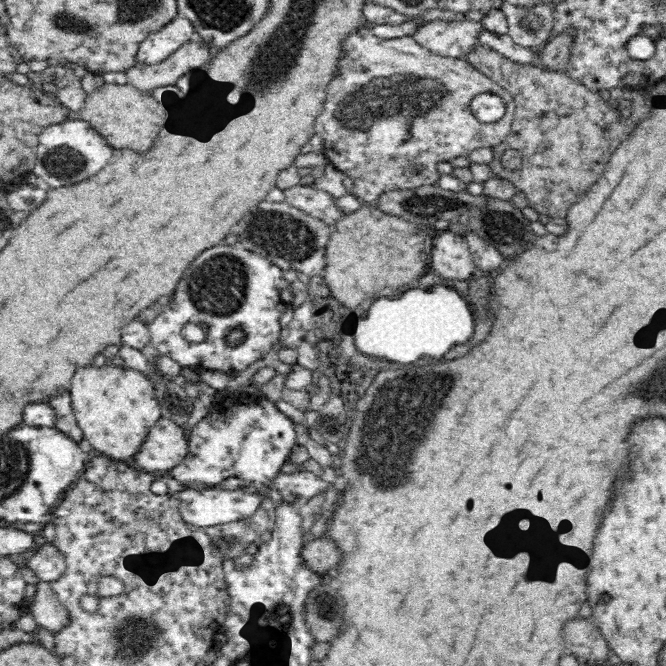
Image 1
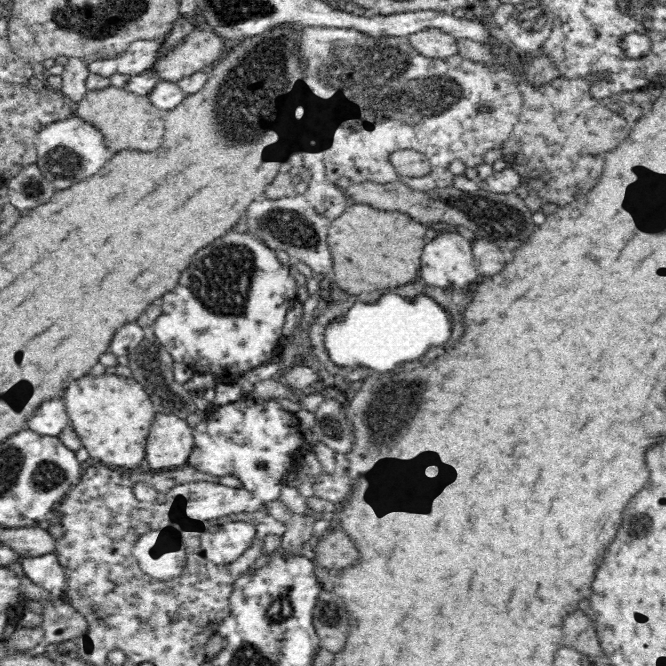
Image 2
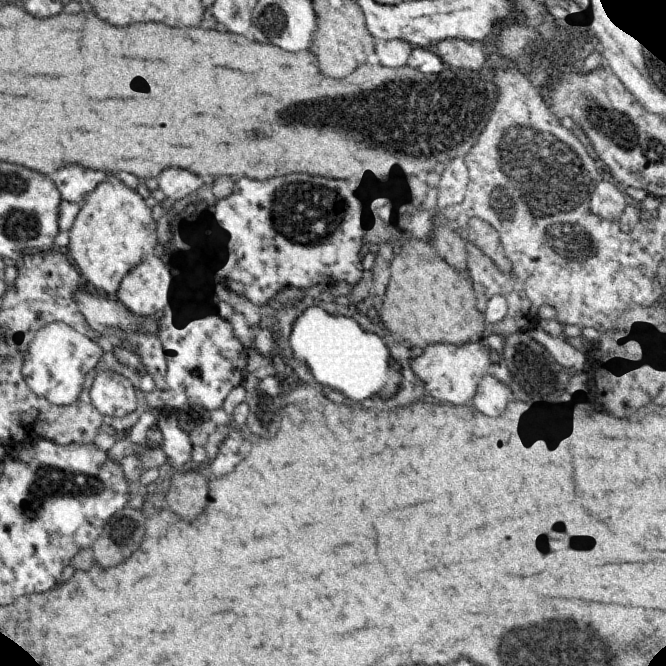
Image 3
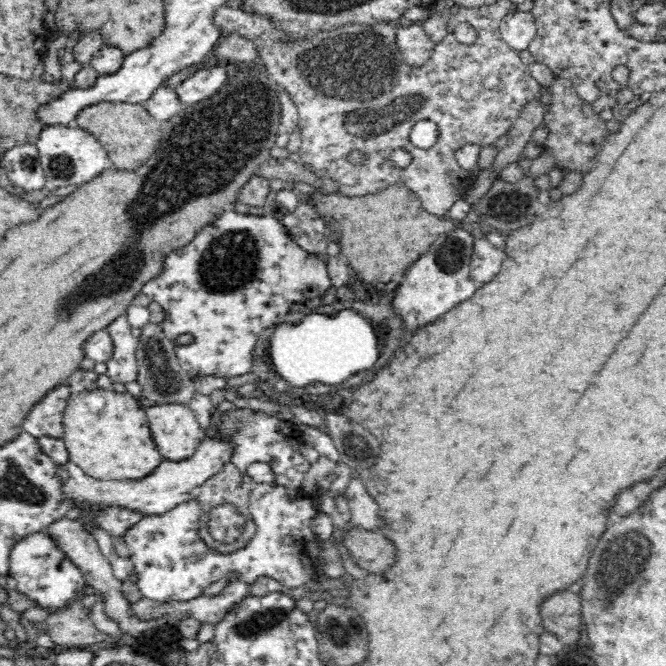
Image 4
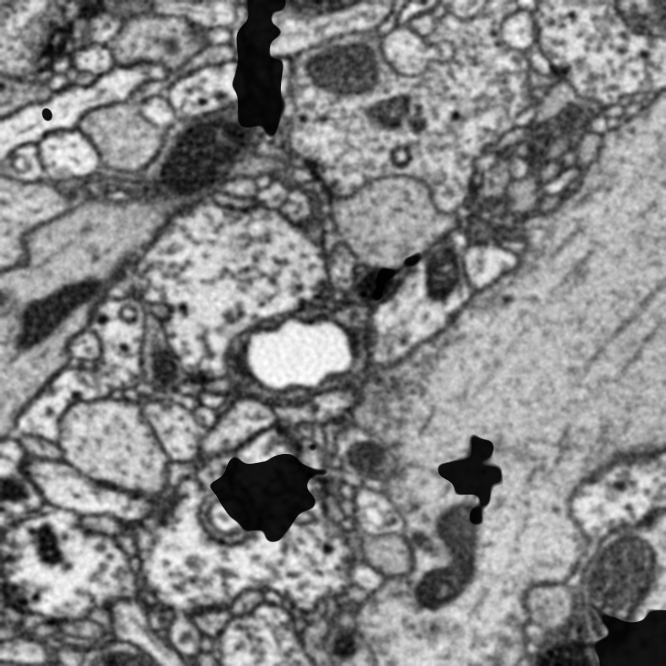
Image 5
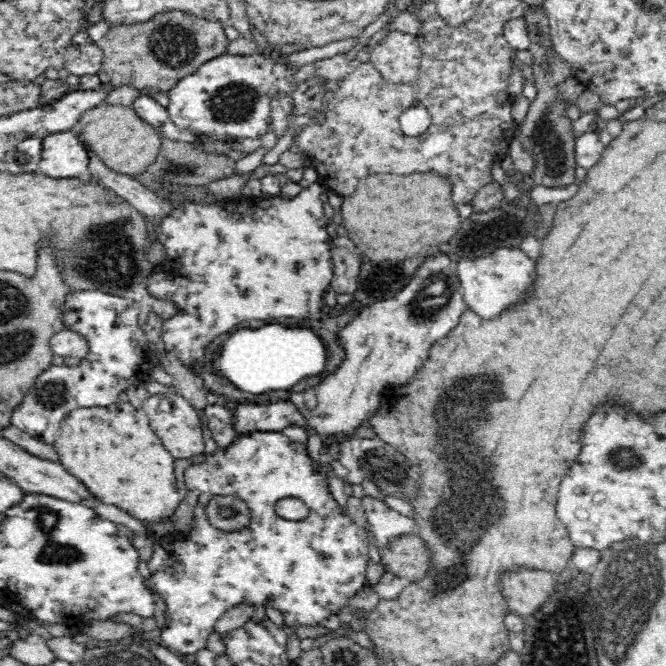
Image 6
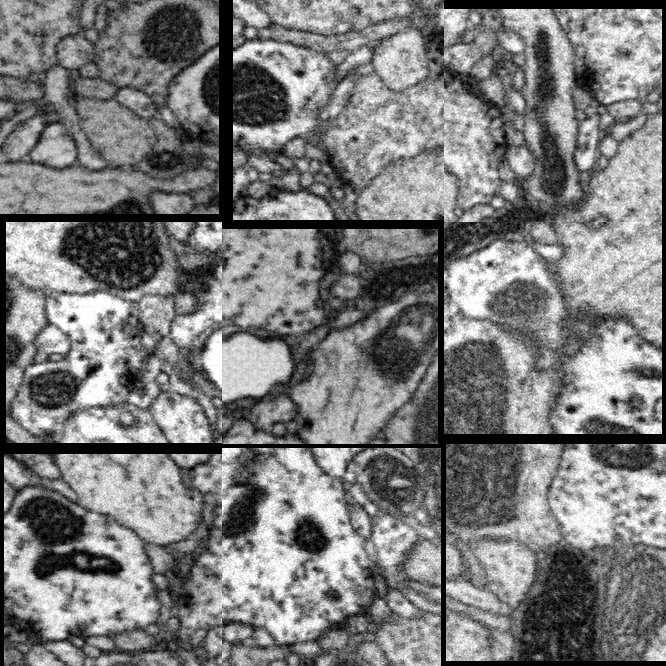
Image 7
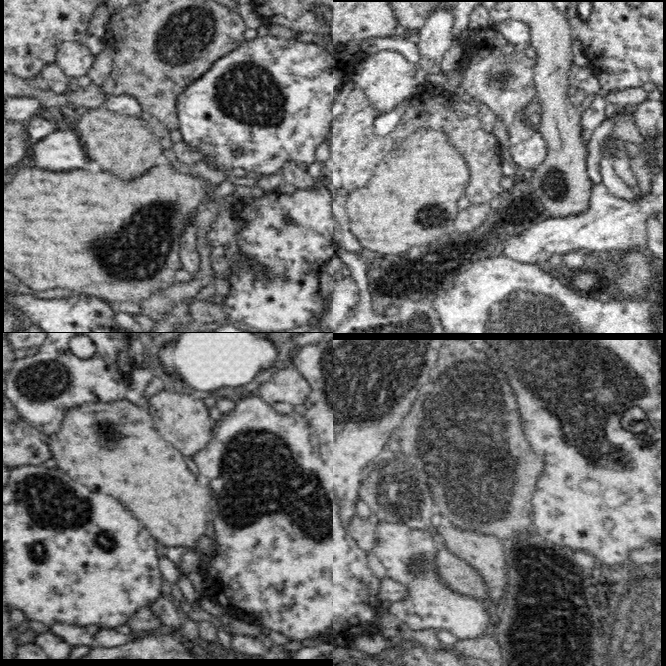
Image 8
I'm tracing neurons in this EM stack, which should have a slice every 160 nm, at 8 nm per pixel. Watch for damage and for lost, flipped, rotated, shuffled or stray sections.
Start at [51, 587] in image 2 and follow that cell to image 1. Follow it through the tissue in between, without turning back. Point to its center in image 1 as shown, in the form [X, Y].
[47, 563]

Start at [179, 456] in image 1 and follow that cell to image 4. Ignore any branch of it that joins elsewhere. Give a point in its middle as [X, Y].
[177, 434]

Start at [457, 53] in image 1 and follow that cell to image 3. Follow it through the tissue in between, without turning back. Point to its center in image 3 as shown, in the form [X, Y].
[607, 201]

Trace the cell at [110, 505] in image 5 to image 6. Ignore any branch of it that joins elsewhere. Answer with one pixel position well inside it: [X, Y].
[33, 475]

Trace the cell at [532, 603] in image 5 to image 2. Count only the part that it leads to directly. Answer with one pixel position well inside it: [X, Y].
[579, 632]

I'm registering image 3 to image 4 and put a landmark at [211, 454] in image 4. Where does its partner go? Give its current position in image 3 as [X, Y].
[161, 327]

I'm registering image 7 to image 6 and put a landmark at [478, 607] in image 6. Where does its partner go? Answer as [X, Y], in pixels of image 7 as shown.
[480, 602]

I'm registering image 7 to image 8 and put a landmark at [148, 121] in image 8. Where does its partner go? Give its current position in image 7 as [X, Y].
[140, 113]

